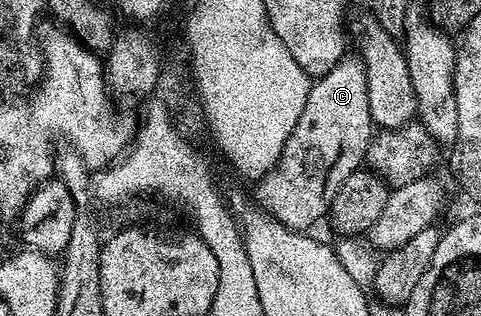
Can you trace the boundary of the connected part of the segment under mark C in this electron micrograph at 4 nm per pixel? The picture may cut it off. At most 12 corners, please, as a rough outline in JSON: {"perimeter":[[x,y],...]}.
{"perimeter":[[345,54],[306,106],[254,200],[308,230],[365,163],[366,70]]}

